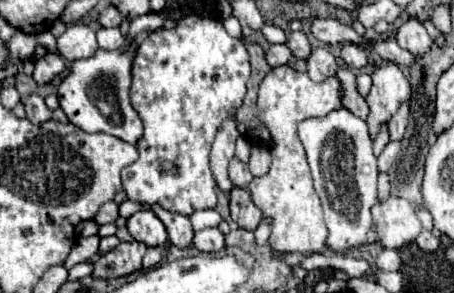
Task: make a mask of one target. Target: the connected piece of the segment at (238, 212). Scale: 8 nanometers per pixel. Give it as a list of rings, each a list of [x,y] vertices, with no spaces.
[[[232,188],[230,214],[232,214],[232,220],[244,230],[256,230],[256,226],[262,220],[262,212],[252,204],[246,188]]]

